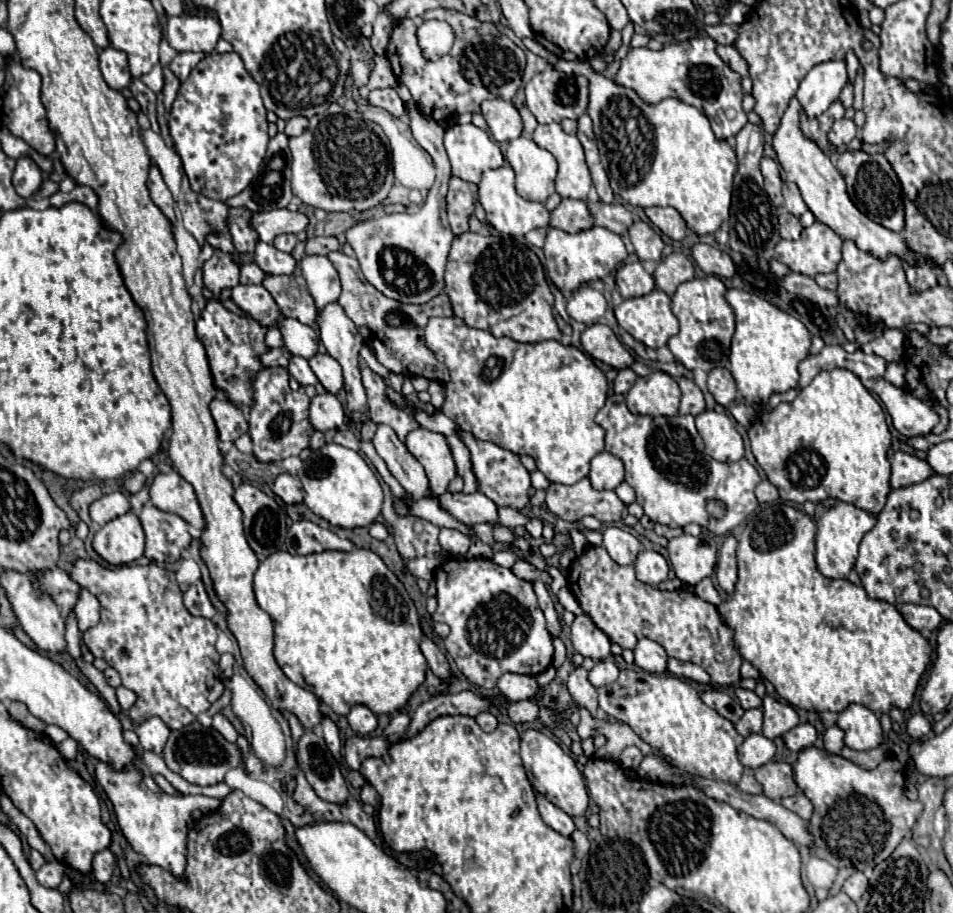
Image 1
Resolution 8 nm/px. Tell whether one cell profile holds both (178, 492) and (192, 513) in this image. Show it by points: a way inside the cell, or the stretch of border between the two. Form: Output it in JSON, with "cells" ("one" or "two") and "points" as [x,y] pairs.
{"cells":"one","points":[[184,504]]}

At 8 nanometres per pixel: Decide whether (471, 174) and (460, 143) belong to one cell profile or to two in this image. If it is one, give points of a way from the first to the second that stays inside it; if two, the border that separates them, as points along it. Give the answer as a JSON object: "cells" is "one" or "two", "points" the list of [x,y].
{"cells":"one","points":[[467,159]]}

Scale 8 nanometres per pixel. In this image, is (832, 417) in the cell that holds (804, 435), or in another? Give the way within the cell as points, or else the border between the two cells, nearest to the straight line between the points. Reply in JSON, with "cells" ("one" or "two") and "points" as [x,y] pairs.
{"cells":"one","points":[[815,431]]}

